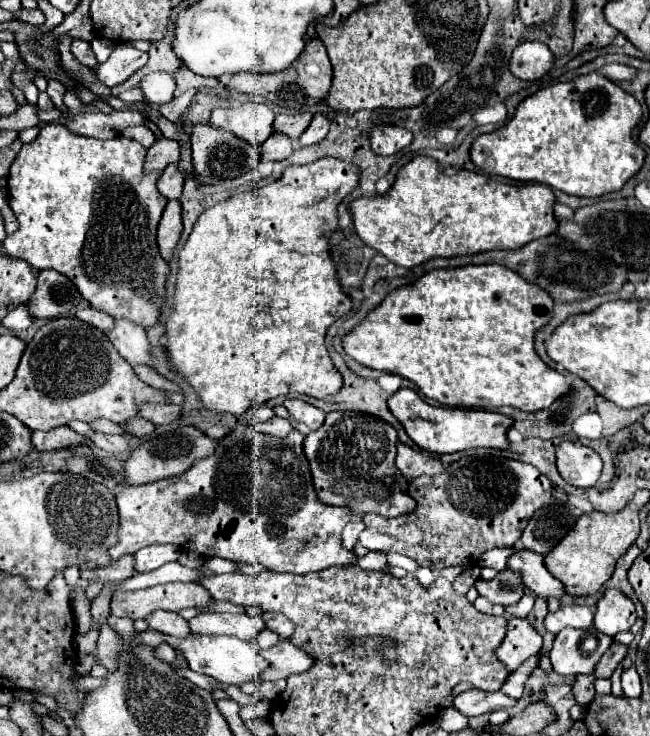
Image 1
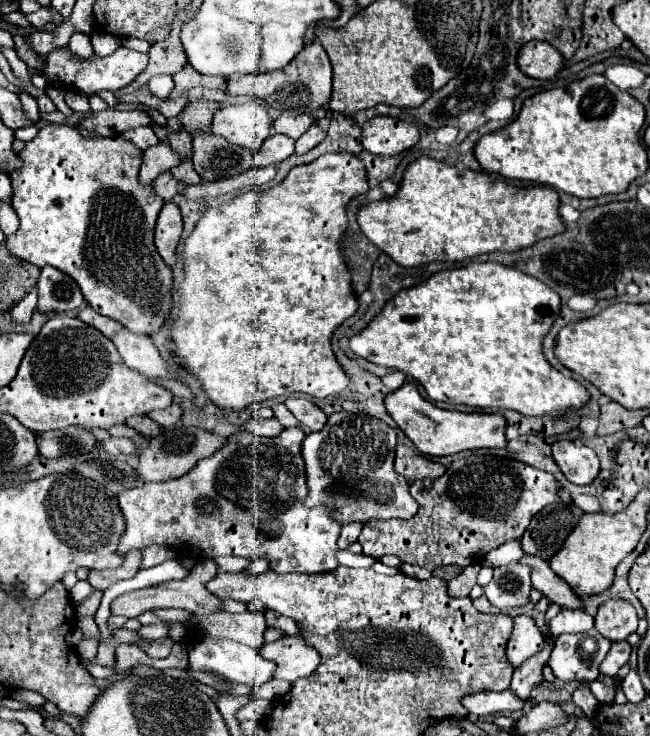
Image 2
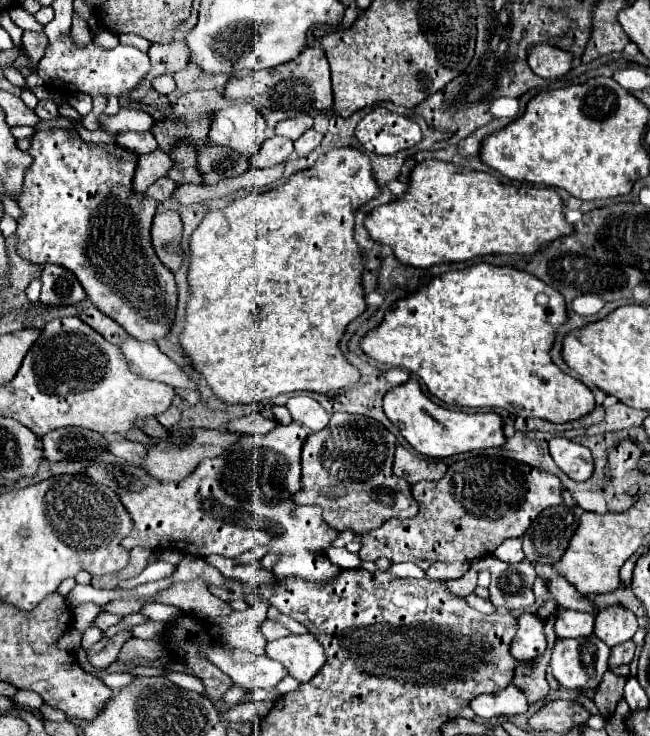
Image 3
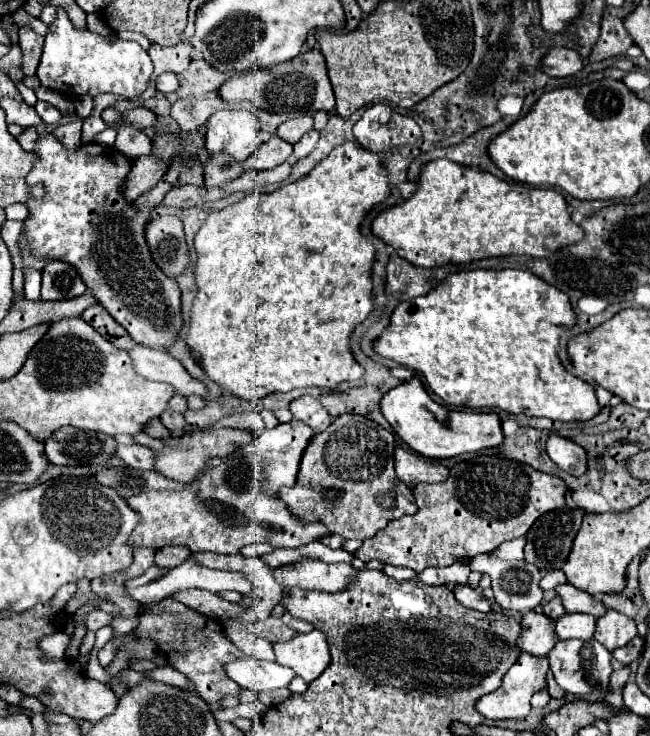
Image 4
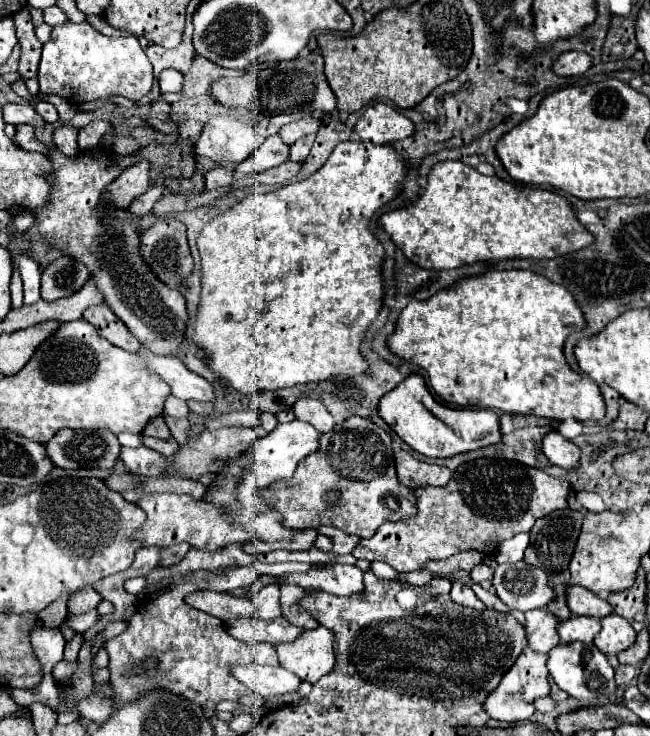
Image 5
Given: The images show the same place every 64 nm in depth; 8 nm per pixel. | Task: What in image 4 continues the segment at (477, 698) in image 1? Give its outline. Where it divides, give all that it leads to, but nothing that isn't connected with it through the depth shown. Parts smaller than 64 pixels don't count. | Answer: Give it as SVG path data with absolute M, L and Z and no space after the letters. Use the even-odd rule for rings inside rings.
M522 652L516 664L506 672L506 680L502 686L486 696L482 696L476 704L476 710L488 718L488 720L510 720L510 718L526 718L530 712L530 698L546 688L546 672L548 672L548 658L540 656L528 656L528 652Z

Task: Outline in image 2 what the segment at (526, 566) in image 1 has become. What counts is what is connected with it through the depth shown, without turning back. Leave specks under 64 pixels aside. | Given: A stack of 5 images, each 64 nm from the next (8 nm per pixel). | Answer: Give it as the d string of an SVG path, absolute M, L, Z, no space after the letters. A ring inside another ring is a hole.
M524 556L520 562L532 568L532 586L538 588L546 598L550 598L560 608L582 608L580 596L572 592L572 588L552 572L552 568L538 556Z

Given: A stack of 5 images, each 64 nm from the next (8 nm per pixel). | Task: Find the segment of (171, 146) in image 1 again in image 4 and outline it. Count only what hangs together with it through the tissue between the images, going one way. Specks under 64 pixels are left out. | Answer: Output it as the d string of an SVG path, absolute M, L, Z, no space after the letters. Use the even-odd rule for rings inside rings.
M154 156L136 158L132 164L132 170L124 180L124 198L128 202L134 202L140 194L148 192L166 174L166 170L168 170L166 164L162 164Z

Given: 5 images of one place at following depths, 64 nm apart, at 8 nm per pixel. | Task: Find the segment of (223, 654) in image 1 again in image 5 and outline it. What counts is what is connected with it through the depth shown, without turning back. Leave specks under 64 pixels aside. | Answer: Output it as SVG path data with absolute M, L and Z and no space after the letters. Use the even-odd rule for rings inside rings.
M248 664L248 666L234 666L232 674L254 694L262 698L282 696L288 692L300 690L300 678L288 672L286 668L272 668L262 664Z

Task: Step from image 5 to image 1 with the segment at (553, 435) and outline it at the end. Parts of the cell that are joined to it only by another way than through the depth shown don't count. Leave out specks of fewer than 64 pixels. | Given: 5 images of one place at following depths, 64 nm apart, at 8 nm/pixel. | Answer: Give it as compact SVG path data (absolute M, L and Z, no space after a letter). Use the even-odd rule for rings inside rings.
M560 442L556 446L556 466L560 476L578 488L594 486L602 472L600 456L592 448L578 446L576 442Z

